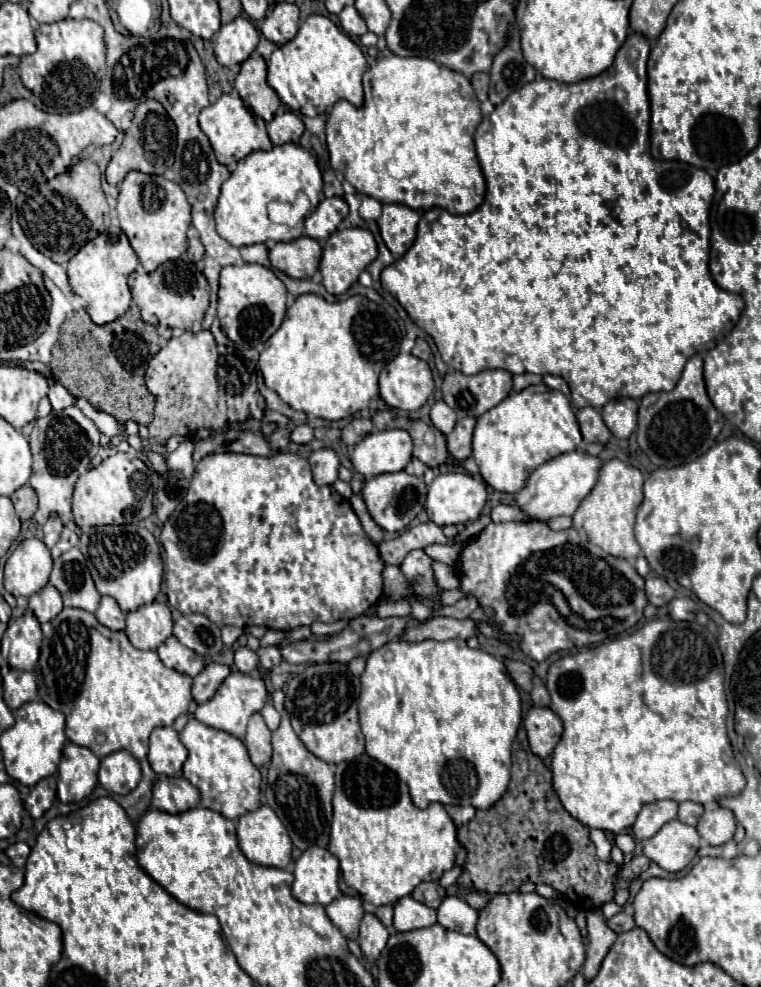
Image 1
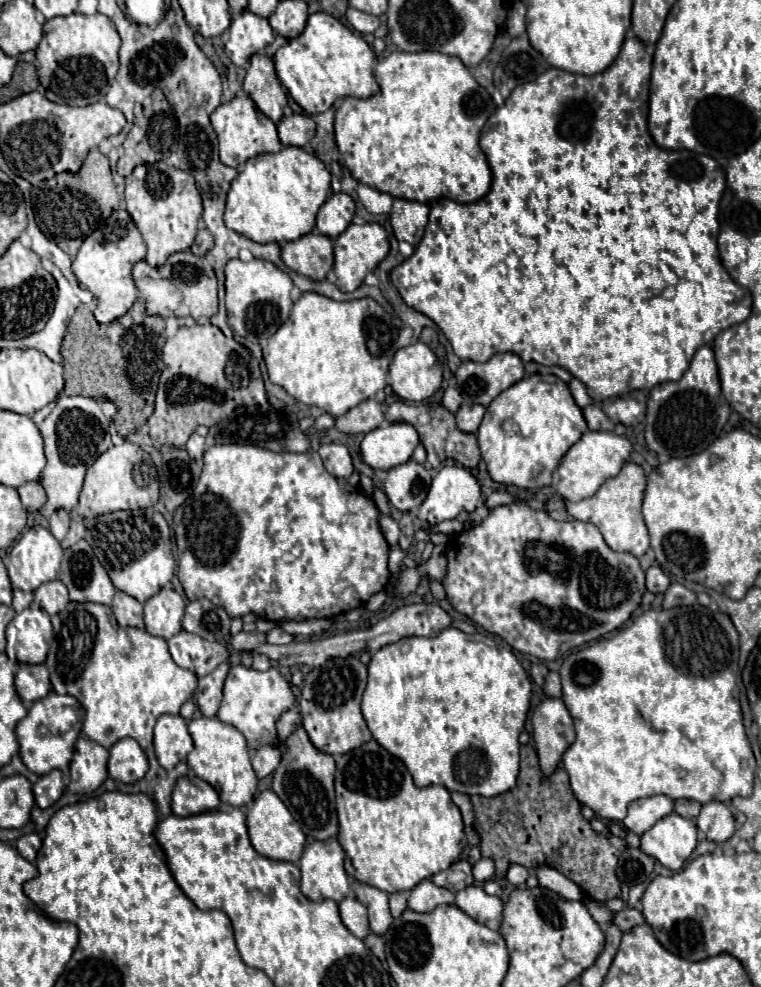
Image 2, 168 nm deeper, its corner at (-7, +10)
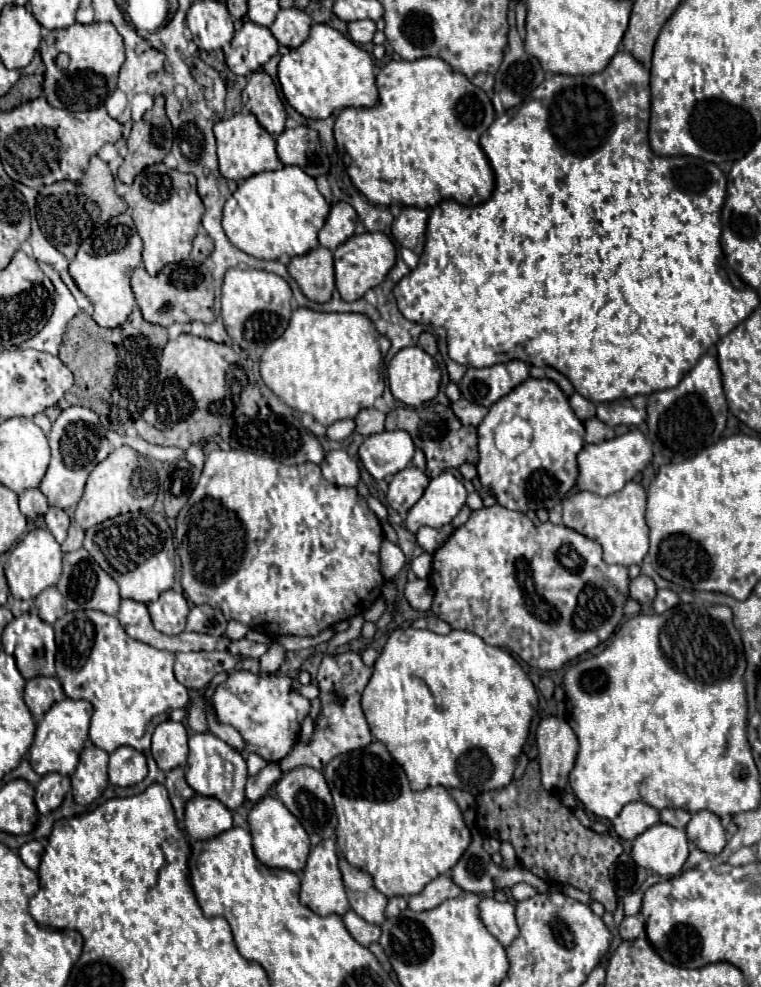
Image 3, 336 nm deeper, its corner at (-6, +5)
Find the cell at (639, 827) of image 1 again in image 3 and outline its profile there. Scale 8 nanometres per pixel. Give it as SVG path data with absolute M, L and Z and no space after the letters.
M629 802L619 816L613 820L613 828L615 832L623 838L623 840L635 840L639 834L643 834L647 828L651 828L653 824L657 824L659 818L659 810L645 804L645 802Z

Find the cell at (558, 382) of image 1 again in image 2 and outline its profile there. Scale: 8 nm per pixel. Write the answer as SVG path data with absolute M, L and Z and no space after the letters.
M572 379L572 381L570 381L570 391L572 391L574 401L580 405L580 409L584 409L586 405L592 405L592 397L588 397L584 385L582 385L578 379Z

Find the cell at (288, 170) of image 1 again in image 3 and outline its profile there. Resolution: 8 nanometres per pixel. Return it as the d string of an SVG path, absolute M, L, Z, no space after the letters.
M299 166L259 172L245 178L223 208L223 230L243 252L275 260L283 254L299 256L317 248L317 232L329 214L329 204L317 190L315 178Z

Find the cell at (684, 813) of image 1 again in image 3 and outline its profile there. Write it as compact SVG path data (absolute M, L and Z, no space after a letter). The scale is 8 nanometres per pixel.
M667 808L667 810L661 810L661 822L669 824L669 826L675 826L675 828L685 828L691 820L691 814L687 810L673 810L673 808Z

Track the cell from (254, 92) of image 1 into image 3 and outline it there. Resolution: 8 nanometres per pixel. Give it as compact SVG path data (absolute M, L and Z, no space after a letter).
M257 70L249 76L247 86L243 90L243 104L249 112L253 112L259 124L271 134L277 136L285 130L285 106L279 98L279 92L265 70Z

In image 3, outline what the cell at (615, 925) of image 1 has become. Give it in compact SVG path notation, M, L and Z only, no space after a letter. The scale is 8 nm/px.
M625 916L619 924L619 934L623 940L635 940L643 934L643 922L637 916Z

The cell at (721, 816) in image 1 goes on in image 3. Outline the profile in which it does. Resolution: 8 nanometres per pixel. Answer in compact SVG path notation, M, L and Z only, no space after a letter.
M695 812L691 822L685 828L689 840L703 852L707 854L721 854L721 850L727 844L727 832L721 824L721 820L709 812Z

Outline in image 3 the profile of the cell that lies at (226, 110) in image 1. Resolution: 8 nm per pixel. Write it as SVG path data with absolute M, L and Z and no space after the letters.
M239 112L227 120L219 120L213 128L217 138L217 156L219 156L219 170L229 180L245 180L251 174L263 172L263 170L277 170L281 164L277 152L275 152L275 140L273 136L257 122L257 118L251 112Z

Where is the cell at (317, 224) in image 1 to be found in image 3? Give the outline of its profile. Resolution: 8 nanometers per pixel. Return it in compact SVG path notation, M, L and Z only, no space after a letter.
M337 202L331 206L331 212L325 220L325 226L319 232L319 244L335 250L335 246L343 244L355 232L357 212L347 202Z

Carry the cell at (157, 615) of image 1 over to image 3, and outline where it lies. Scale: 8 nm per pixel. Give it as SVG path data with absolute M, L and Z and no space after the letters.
M167 590L159 596L159 600L151 602L149 614L153 620L153 626L169 636L177 636L185 630L185 620L189 614L189 604L183 594L177 594L173 590Z

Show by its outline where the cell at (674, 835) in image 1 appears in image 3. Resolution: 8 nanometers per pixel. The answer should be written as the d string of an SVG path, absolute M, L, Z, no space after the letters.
M659 822L633 842L631 856L651 872L677 876L689 856L689 838L685 830Z

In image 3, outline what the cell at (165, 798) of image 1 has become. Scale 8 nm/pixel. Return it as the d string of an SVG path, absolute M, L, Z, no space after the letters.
M195 794L185 804L183 824L193 840L207 840L223 830L229 830L233 826L233 818L217 798Z

